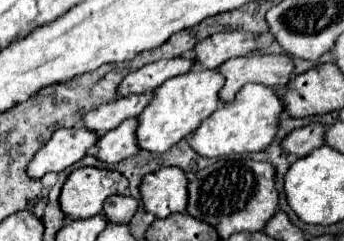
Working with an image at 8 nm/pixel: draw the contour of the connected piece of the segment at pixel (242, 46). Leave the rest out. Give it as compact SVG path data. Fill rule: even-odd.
M219 32L205 40L199 40L193 48L193 58L197 66L211 70L219 68L225 60L235 56L247 56L255 50L255 34L249 32Z

